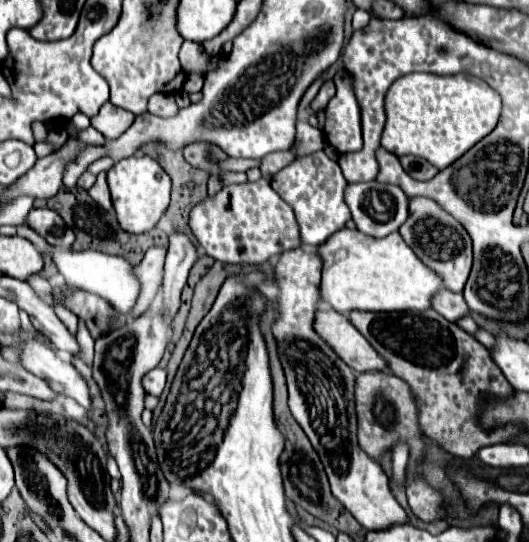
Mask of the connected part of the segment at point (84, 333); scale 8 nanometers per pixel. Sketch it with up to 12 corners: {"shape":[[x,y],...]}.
{"shape":[[78,320],[76,338],[80,357],[91,366],[95,340],[83,320]]}

